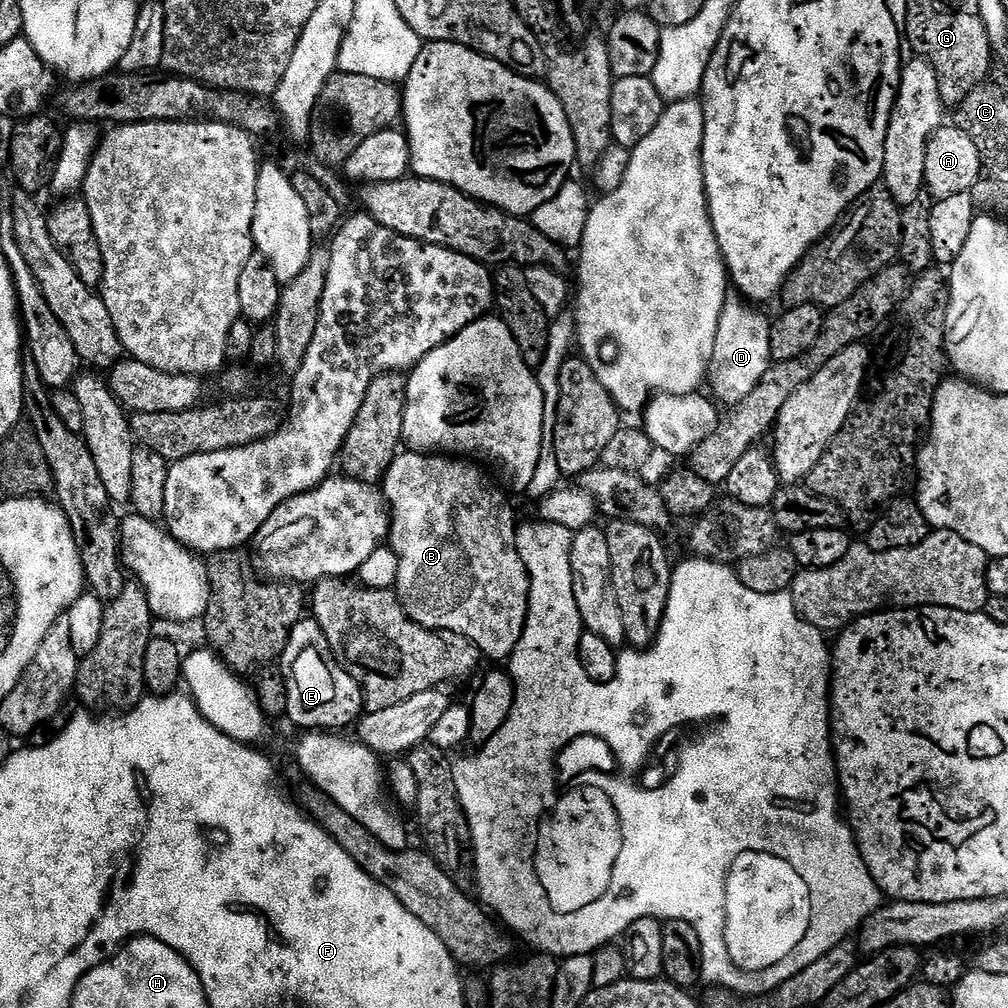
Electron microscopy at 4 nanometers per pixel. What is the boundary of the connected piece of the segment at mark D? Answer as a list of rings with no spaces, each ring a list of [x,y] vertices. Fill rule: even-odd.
[[[729,288],[718,313],[717,332],[712,332],[712,352],[708,352],[708,360],[704,360],[704,372],[700,372],[700,380],[696,380],[698,389],[705,390],[720,404],[736,400],[738,396],[748,398],[748,388],[754,386],[760,372],[773,361],[768,353],[767,335],[763,327],[760,328],[755,312],[749,311],[745,305],[747,303],[740,293]]]

